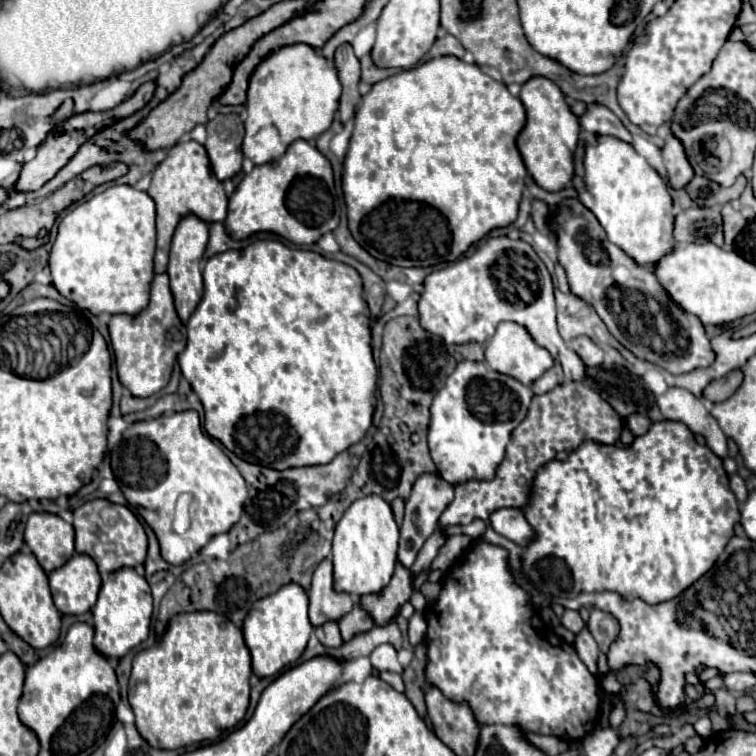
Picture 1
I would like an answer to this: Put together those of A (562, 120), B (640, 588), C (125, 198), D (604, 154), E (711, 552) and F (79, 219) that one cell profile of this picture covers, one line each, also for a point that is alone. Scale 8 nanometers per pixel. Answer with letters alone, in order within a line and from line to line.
A
B E
C F
D

